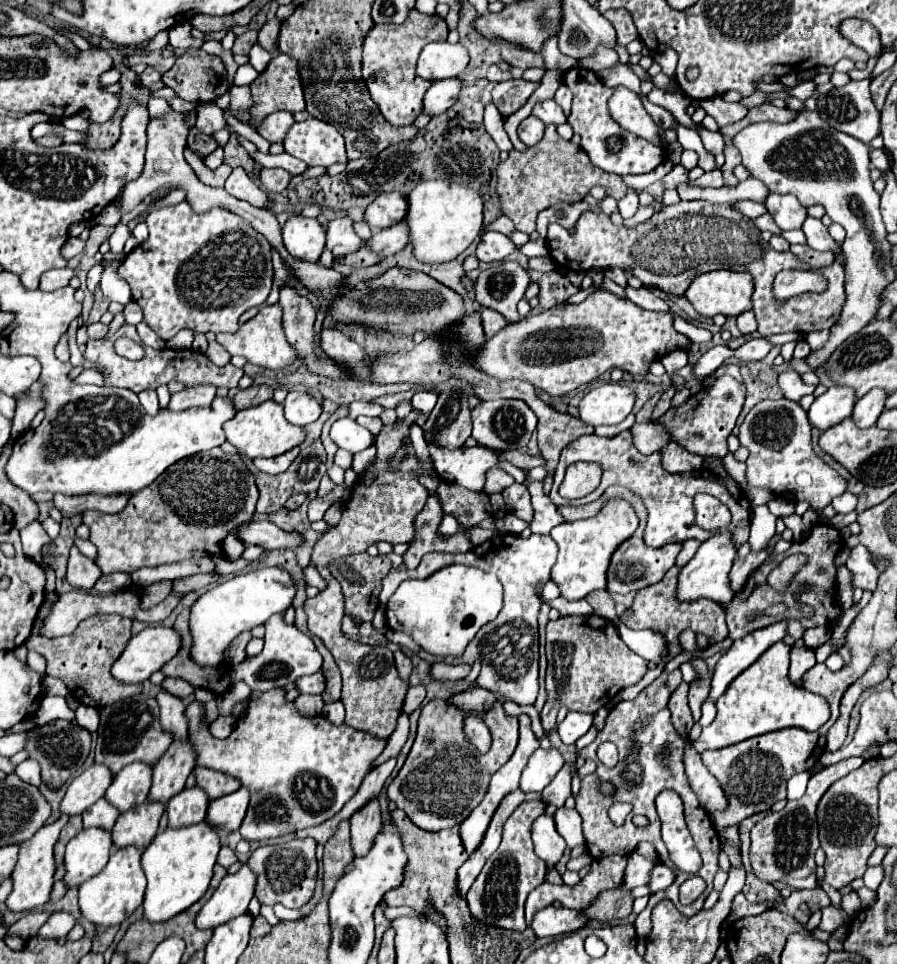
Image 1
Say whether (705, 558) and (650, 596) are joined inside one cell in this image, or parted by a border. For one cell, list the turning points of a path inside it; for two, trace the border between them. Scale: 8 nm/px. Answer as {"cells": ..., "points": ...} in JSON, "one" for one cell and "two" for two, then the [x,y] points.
{"cells":"two","points":[[681,568],[677,586],[677,598],[680,601],[695,601],[706,598],[719,603],[719,605],[723,605],[725,608]]}

